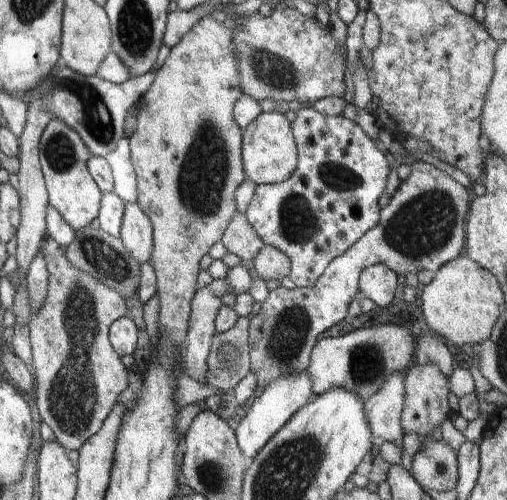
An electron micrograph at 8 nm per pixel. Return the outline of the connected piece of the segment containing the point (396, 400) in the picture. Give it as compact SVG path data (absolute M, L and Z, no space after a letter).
M393 373L384 385L363 403L365 420L374 440L394 442L401 450L405 432L400 418L405 395L404 373Z

